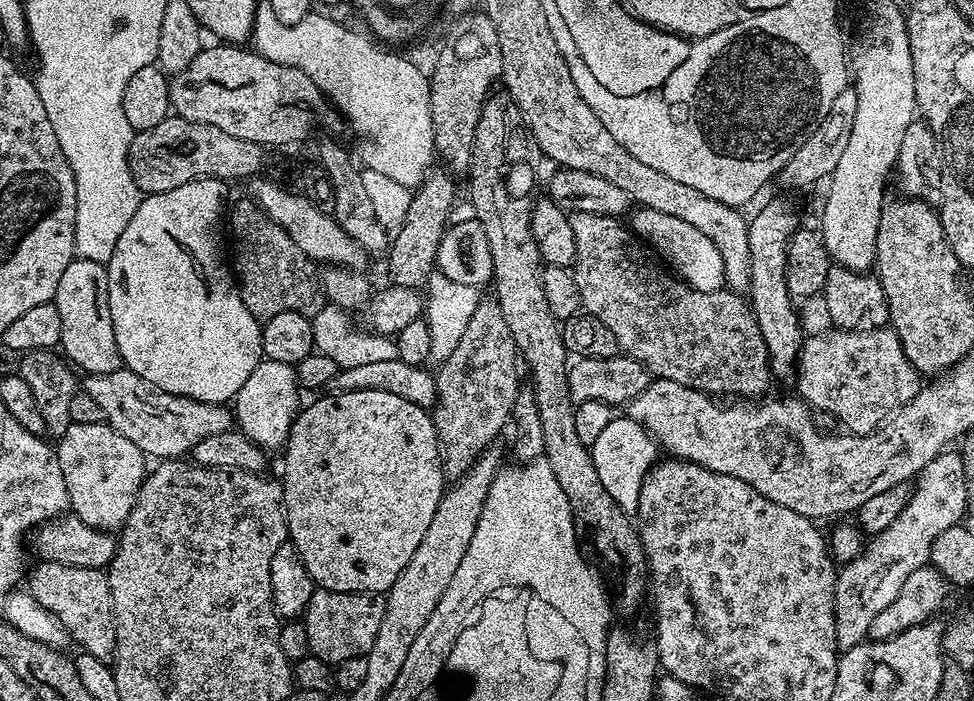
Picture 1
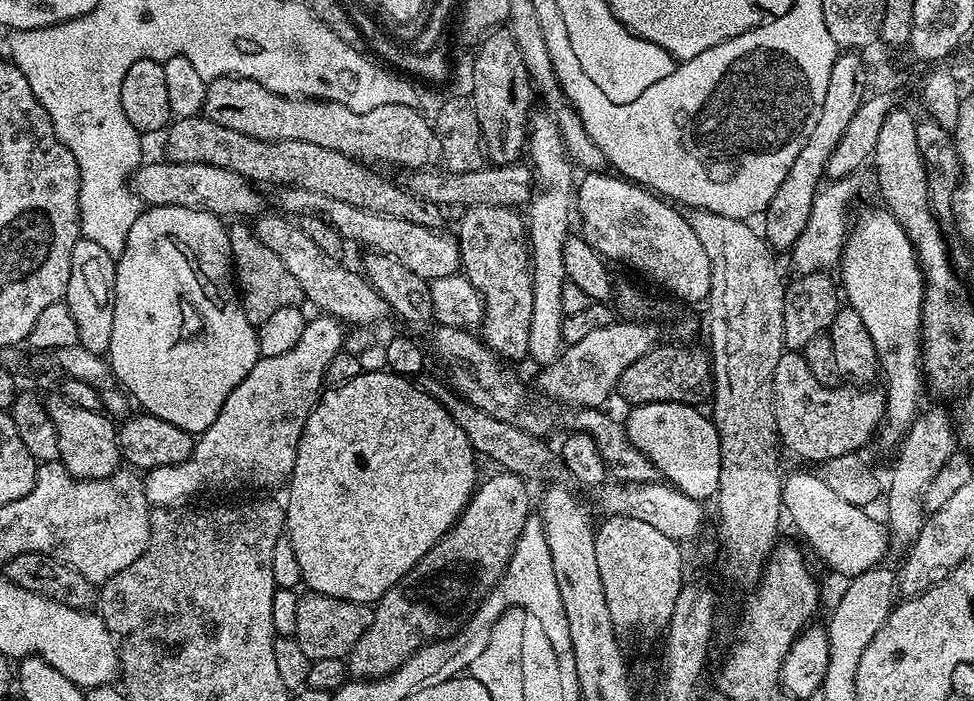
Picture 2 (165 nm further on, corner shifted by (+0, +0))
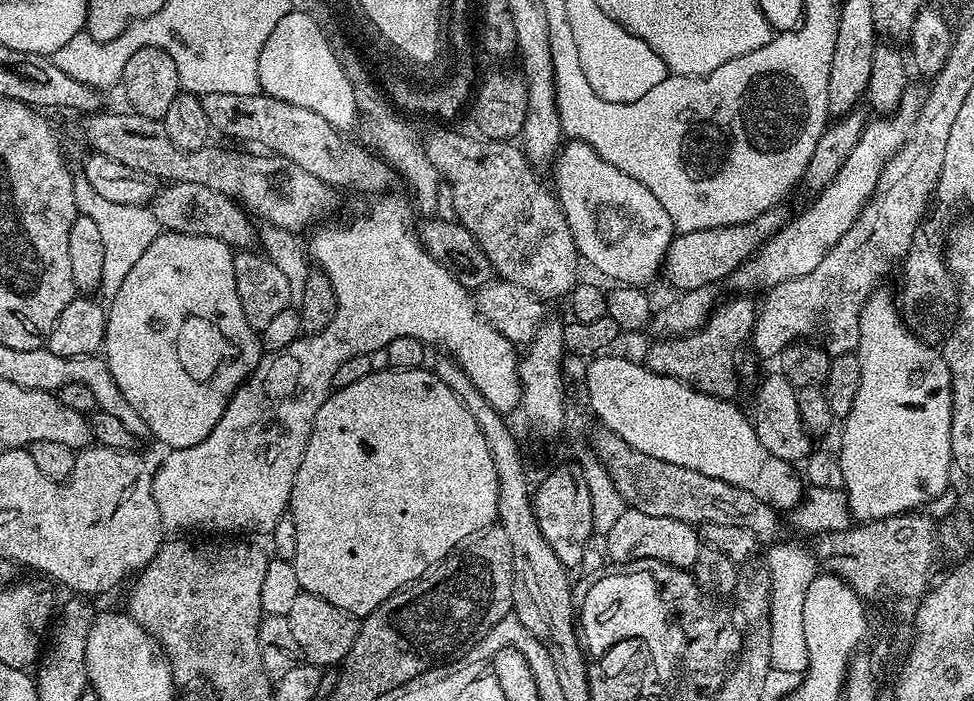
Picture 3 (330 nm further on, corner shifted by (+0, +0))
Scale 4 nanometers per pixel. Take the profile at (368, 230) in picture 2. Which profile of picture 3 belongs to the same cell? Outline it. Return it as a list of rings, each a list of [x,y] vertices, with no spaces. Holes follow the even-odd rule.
[[[123,110],[124,112],[97,111],[89,115],[84,124],[84,140],[89,144],[92,152],[102,154],[108,160],[122,162],[122,166],[130,166],[130,170],[138,170],[142,174],[155,176],[157,181],[171,182],[198,182],[198,186],[210,186],[210,190],[218,190],[218,194],[226,194],[231,200],[243,206],[249,213],[258,215],[269,225],[273,224],[287,232],[303,233],[303,228],[311,229],[315,220],[320,220],[332,208],[337,193],[332,185],[314,178],[302,170],[302,166],[294,166],[286,158],[275,154],[256,154],[251,156],[248,152],[227,152],[224,148],[205,146],[198,150],[182,150],[170,142],[163,123],[139,116],[137,112]]]

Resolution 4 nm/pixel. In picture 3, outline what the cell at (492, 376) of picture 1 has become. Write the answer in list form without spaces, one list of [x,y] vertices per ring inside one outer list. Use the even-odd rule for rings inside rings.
[[[440,128],[428,137],[424,136],[422,140],[430,162],[442,174],[446,188],[452,193],[455,219],[466,226],[470,234],[474,234],[478,246],[482,246],[486,258],[490,258],[492,271],[499,279],[514,282],[514,286],[530,290],[545,302],[551,301],[552,295],[567,297],[578,282],[576,271],[582,265],[582,257],[576,250],[572,232],[568,228],[563,210],[560,209],[560,201],[536,177],[537,169],[525,156],[519,143],[491,138],[479,139]]]

